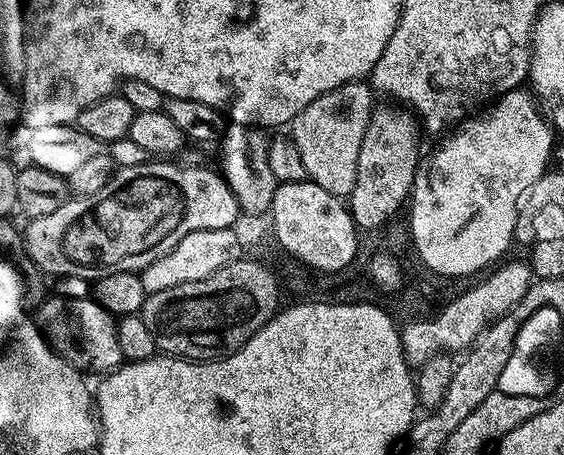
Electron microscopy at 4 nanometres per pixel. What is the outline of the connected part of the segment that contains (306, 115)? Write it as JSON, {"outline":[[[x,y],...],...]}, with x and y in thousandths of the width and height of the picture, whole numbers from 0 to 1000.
{"outline":[[[652,182],[610,185],[580,207],[566,207],[551,233],[530,242],[516,275],[523,321],[530,321],[530,347],[544,365],[546,393],[557,396],[580,426],[617,435],[629,418],[629,382],[637,382],[637,321],[644,321],[644,295],[661,257],[665,202]]]}

